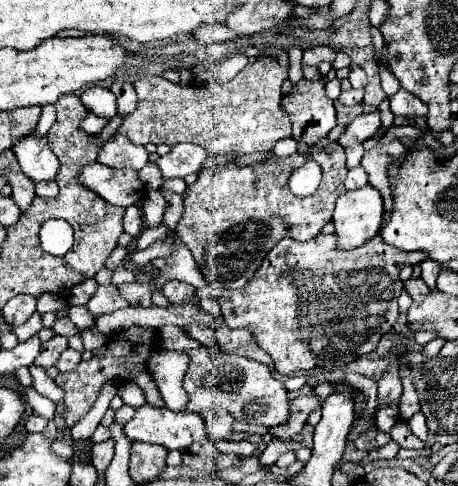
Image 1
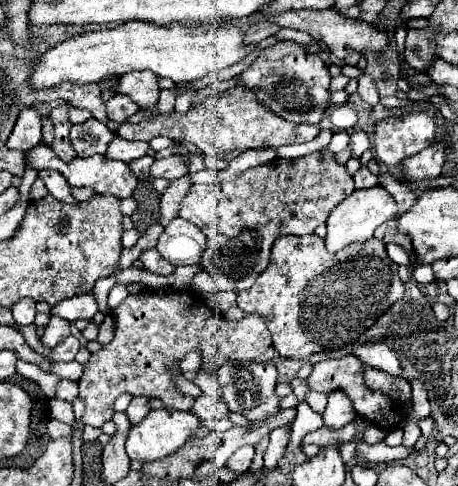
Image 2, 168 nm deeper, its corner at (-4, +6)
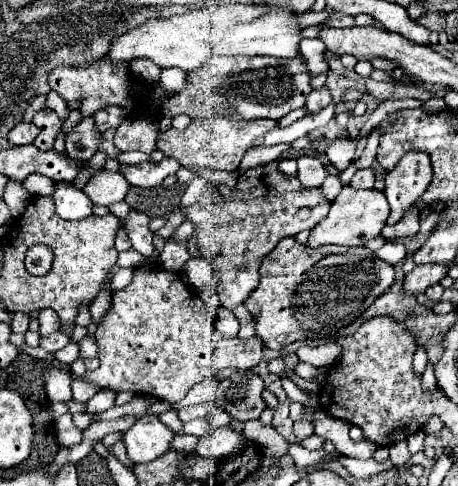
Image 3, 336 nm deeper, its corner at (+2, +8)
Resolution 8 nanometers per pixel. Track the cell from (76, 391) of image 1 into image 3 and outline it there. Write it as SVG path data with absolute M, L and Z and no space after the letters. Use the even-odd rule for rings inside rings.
M135 268L133 280L127 288L113 292L111 308L99 322L99 328L95 332L97 346L99 346L99 368L93 372L85 372L81 378L99 390L113 390L113 392L133 392L133 394L145 394L157 400L165 400L171 404L177 404L185 398L189 388L203 378L209 378L217 374L223 368L237 368L237 370L249 370L261 362L261 350L263 340L259 336L241 340L239 336L229 338L215 330L211 308L203 302L201 294L191 296L189 288L183 284L183 280L175 272L167 272L163 268Z

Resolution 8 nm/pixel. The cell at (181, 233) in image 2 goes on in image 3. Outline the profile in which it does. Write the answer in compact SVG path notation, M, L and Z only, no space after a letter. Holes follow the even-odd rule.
M185 220L185 222L175 230L175 234L173 234L169 240L173 240L173 242L187 242L191 236L193 236L193 224L191 224L189 220Z

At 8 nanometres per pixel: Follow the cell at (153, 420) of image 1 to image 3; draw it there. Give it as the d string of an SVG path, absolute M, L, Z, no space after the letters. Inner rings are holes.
M145 414L123 434L127 456L135 464L153 462L165 452L169 452L173 438L175 432L167 428L157 414Z

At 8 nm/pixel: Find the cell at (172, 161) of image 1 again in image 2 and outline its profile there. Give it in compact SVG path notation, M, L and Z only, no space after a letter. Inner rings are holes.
M173 154L169 158L155 160L153 166L149 168L149 178L165 178L165 180L175 180L187 174L187 164L183 164L179 154Z

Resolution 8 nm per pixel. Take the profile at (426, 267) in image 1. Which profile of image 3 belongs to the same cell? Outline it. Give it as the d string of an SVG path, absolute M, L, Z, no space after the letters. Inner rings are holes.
M411 206L397 224L385 226L381 230L381 236L385 236L387 240L395 240L395 238L413 236L413 234L417 234L417 230L419 230L419 208Z

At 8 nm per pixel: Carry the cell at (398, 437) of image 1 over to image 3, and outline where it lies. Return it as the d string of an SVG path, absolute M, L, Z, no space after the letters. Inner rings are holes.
M418 431L407 438L408 449L411 454L414 455L424 449L424 439L425 434L421 431Z

